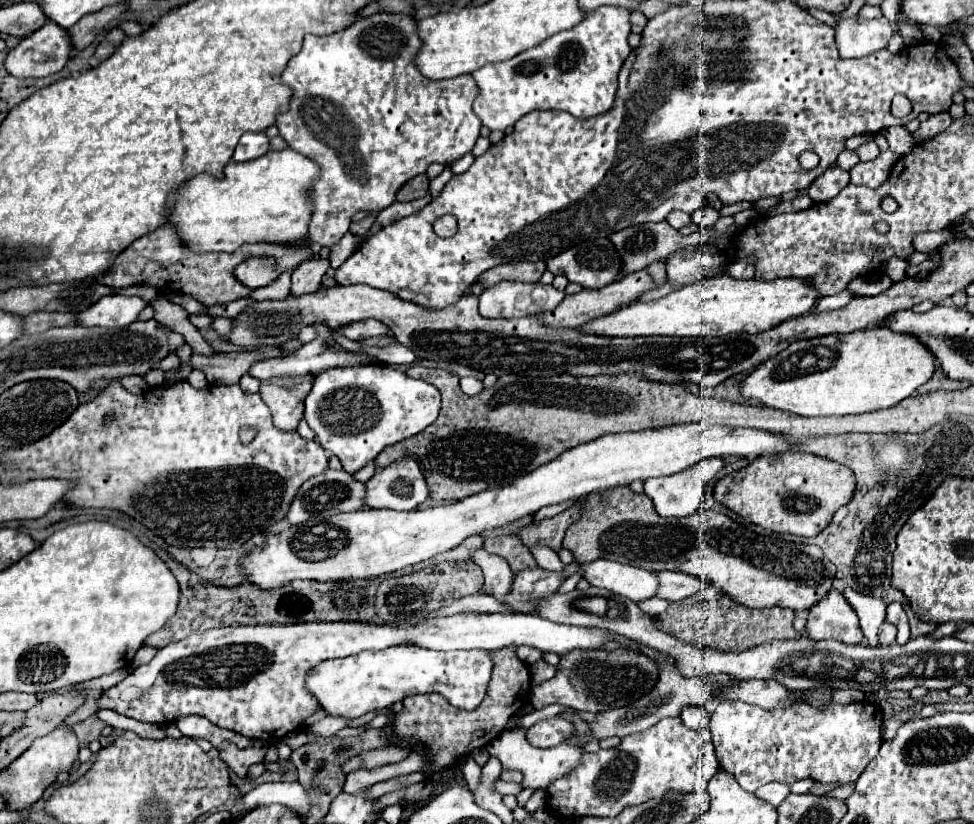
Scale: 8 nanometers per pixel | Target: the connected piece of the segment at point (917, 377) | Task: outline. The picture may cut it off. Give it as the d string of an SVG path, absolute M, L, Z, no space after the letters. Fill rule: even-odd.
M872 326L850 334L830 334L816 340L800 340L774 356L774 360L762 362L742 384L742 396L752 404L762 404L778 410L786 410L798 416L846 416L874 412L888 406L896 406L904 398L912 396L922 384L926 384L936 372L936 358L922 346L912 334L898 334L888 326ZM820 346L832 350L832 358L820 356Z

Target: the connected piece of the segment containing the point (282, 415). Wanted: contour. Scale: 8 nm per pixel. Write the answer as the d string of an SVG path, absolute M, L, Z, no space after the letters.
M302 380L294 386L262 384L260 396L272 412L274 426L280 430L294 430L304 414L304 400L312 388L312 380Z

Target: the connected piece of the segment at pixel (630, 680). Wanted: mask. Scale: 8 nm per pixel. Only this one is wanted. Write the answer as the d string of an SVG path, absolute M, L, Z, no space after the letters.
M618 648L614 652L606 650L574 650L560 658L558 672L554 678L534 684L530 688L530 704L540 710L552 702L564 704L580 712L608 712L614 708L628 706L638 698L646 696L658 682L658 664L642 652Z

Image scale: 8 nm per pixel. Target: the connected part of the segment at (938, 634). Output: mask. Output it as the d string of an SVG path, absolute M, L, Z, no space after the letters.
M948 622L948 624L940 624L930 636L932 638L944 638L944 636L954 636L958 632L958 624L956 622Z

